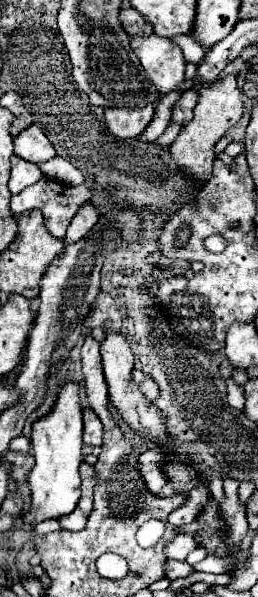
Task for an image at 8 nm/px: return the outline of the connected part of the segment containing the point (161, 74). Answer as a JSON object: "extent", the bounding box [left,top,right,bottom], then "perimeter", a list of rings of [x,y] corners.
{"extent":[130,37,186,97],"perimeter":[[[130,37],[130,45],[138,55],[148,79],[158,85],[160,97],[180,87],[184,81],[186,59],[182,49],[166,37]]]}

